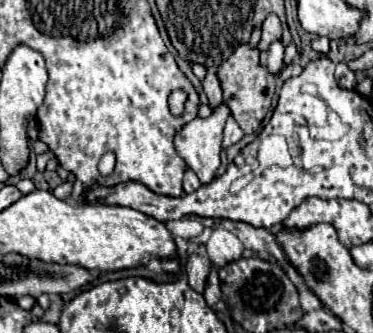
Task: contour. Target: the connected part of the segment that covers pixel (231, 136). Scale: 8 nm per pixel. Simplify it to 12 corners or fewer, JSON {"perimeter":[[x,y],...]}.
{"perimeter":[[230,115],[224,127],[222,147],[238,143],[244,135],[240,125]]}

